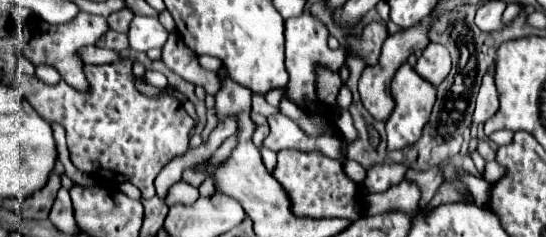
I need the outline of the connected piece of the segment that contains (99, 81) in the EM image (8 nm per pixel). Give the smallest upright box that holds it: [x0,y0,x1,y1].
[17,59,191,199]

